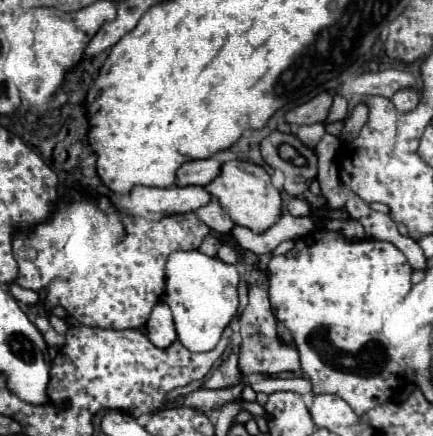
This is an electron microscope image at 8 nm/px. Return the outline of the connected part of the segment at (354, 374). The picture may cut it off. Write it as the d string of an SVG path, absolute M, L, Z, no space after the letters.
M314 231L304 239L296 241L296 247L288 255L272 257L268 263L270 303L278 321L282 321L294 337L296 349L300 353L302 371L310 377L314 393L334 393L342 397L356 415L364 415L376 405L384 405L392 399L394 391L400 387L398 377L386 371L388 367L388 341L382 333L384 311L396 307L414 286L410 283L412 267L408 265L404 253L386 241L348 241L334 231Z

